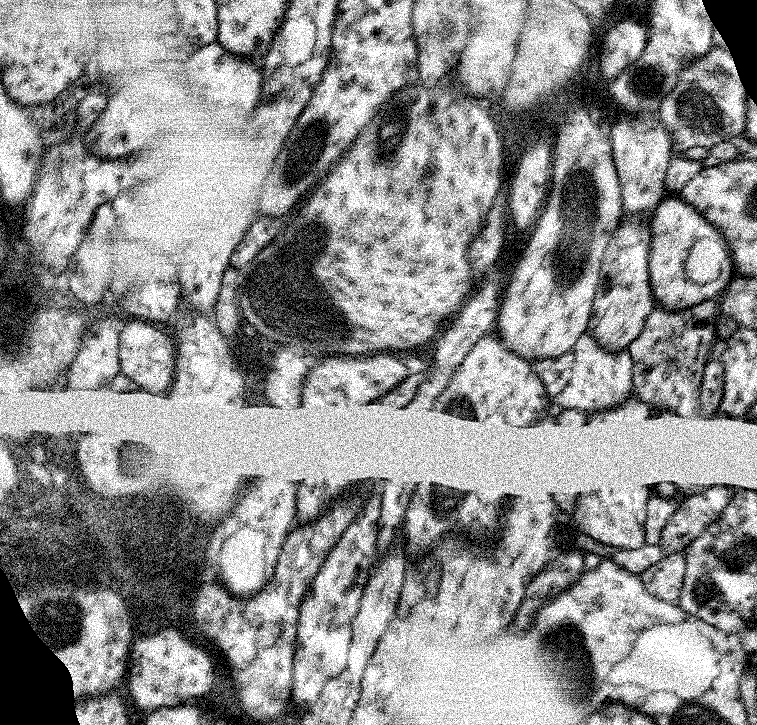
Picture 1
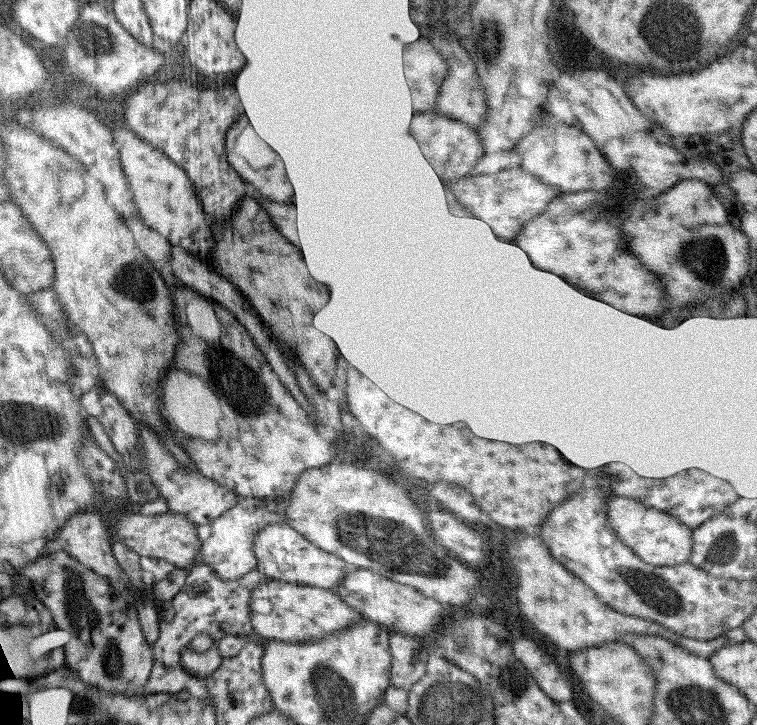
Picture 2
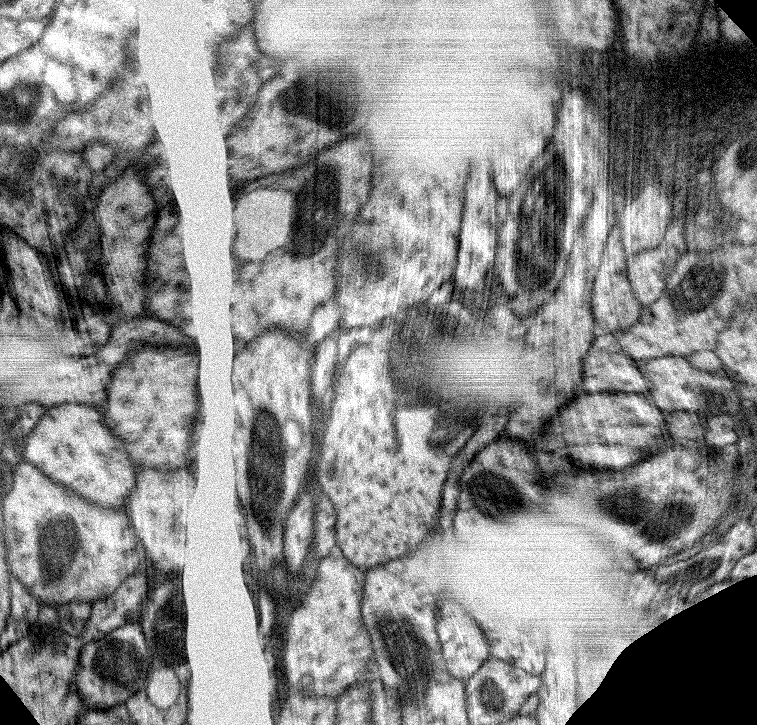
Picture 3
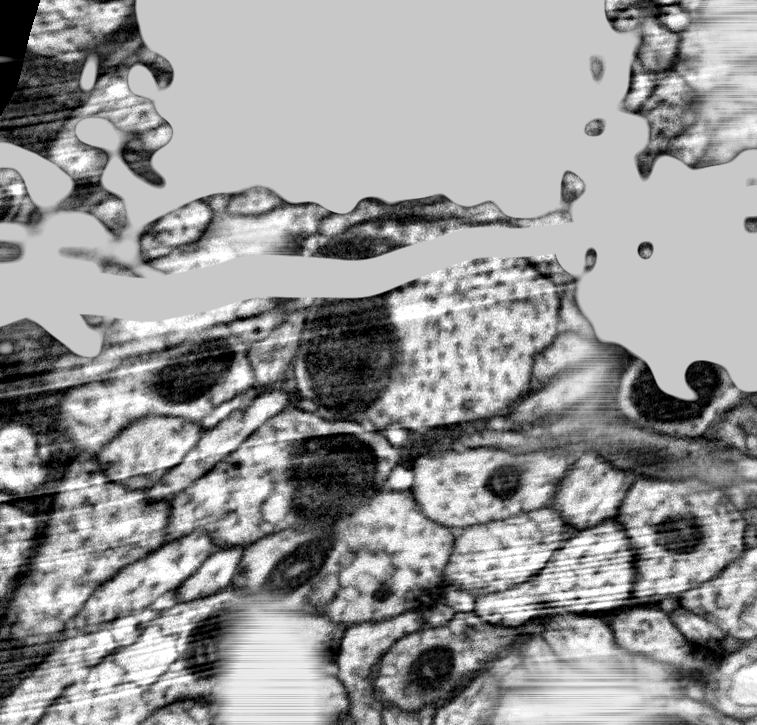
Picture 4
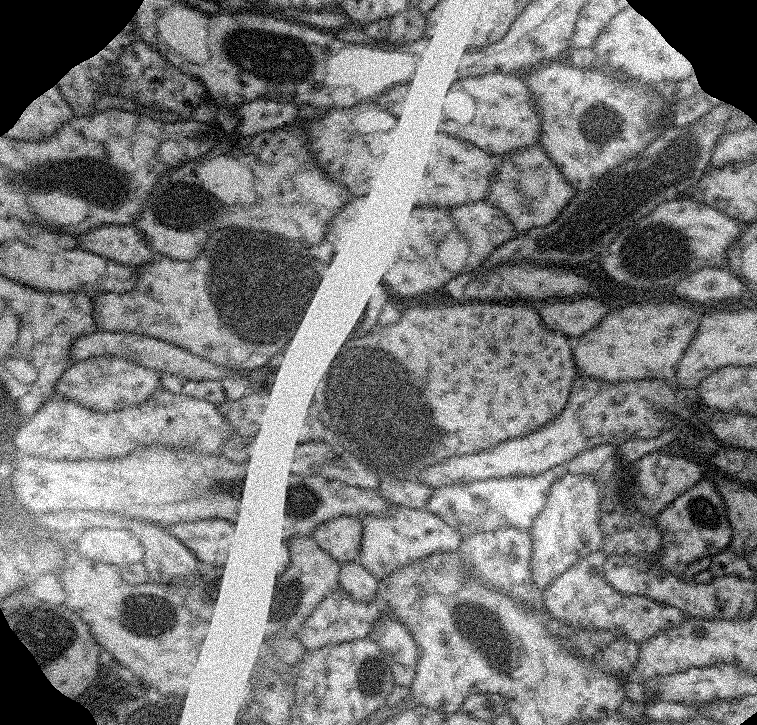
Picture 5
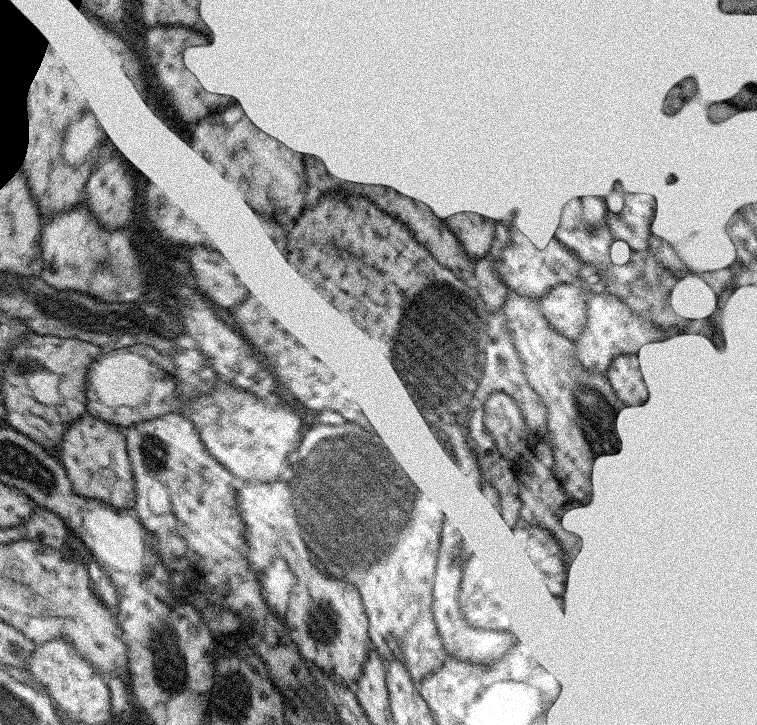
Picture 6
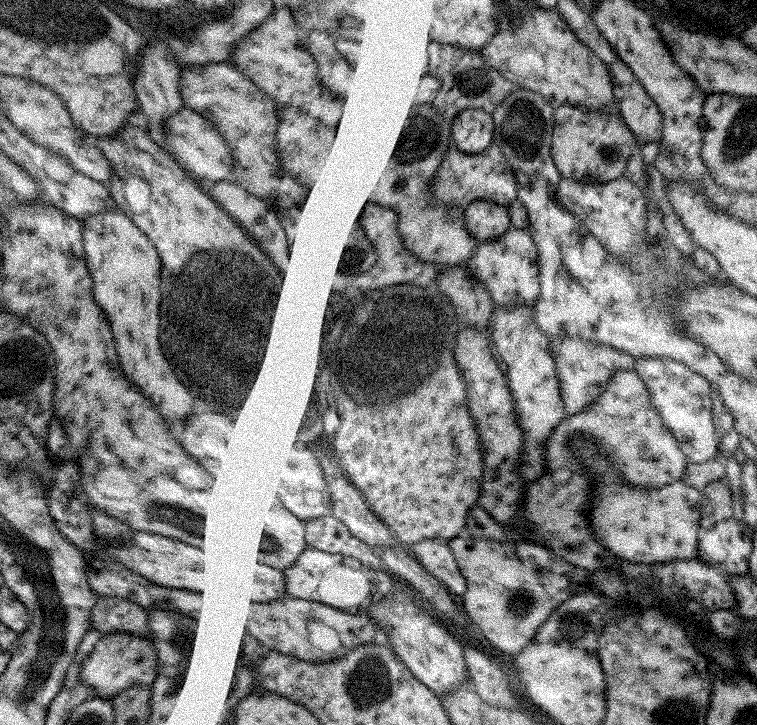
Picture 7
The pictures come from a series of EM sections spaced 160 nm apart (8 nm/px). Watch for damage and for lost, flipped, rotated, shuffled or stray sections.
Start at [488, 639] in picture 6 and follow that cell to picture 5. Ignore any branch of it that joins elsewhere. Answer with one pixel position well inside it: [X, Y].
[167, 360]

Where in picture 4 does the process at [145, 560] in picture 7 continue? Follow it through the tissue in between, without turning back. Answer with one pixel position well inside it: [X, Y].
[592, 574]

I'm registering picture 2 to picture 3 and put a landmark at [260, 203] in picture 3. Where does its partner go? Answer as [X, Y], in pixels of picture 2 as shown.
[172, 391]

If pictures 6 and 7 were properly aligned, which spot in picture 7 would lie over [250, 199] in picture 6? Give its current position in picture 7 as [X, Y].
[474, 580]

